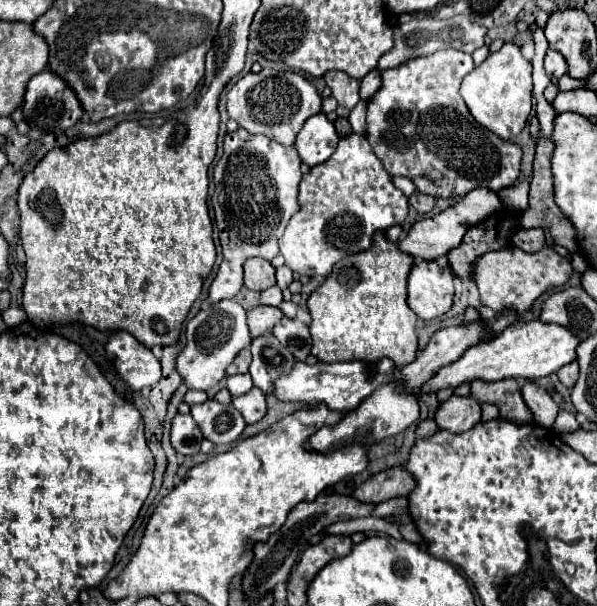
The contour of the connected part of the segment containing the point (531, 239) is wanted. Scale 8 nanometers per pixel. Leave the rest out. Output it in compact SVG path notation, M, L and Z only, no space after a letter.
M530 228L530 230L516 230L512 234L512 246L524 250L524 252L538 252L544 248L546 238L542 228Z

